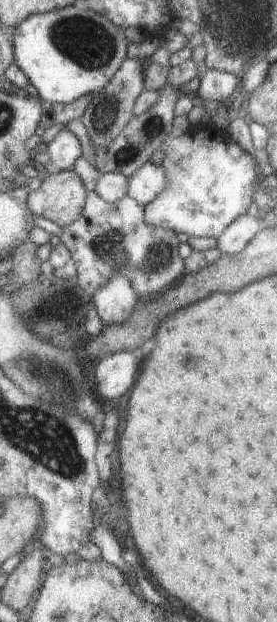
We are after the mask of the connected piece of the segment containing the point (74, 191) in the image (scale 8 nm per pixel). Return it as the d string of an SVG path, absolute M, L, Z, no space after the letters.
M71 168L48 174L41 185L30 192L27 205L33 215L54 221L64 228L80 218L88 197L84 181Z

